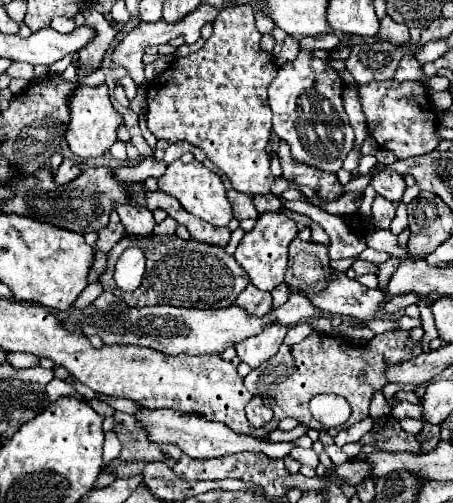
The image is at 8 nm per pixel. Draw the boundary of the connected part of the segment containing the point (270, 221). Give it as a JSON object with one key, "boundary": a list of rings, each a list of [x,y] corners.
{"boundary":[[[264,212],[256,220],[256,226],[244,234],[236,248],[236,262],[246,270],[250,282],[260,290],[272,290],[284,280],[286,262],[288,262],[288,244],[294,240],[298,228],[296,222],[290,220],[284,212]]]}

